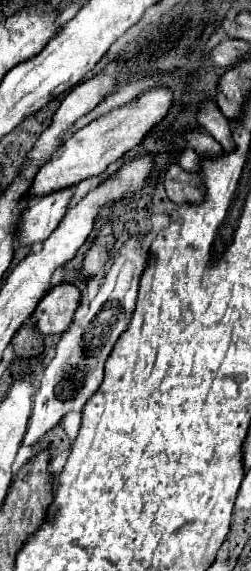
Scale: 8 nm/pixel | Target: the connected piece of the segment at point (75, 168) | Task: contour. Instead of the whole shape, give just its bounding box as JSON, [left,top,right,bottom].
[28,86,174,196]

